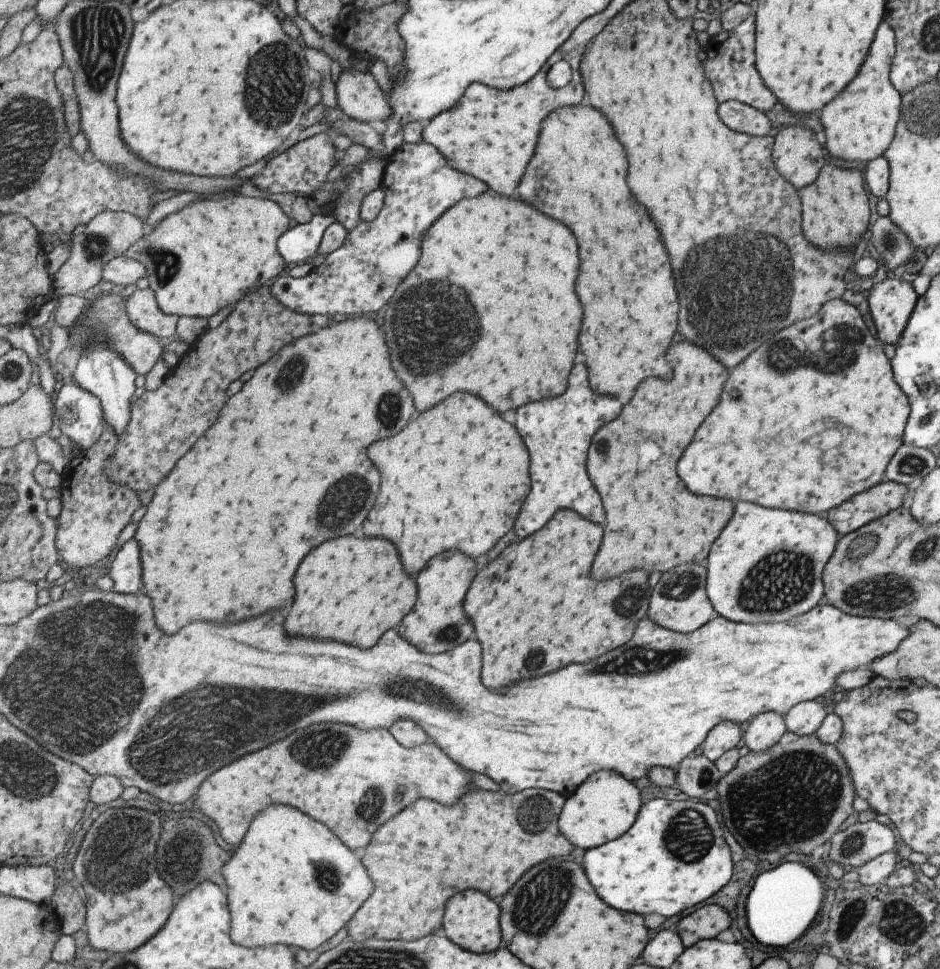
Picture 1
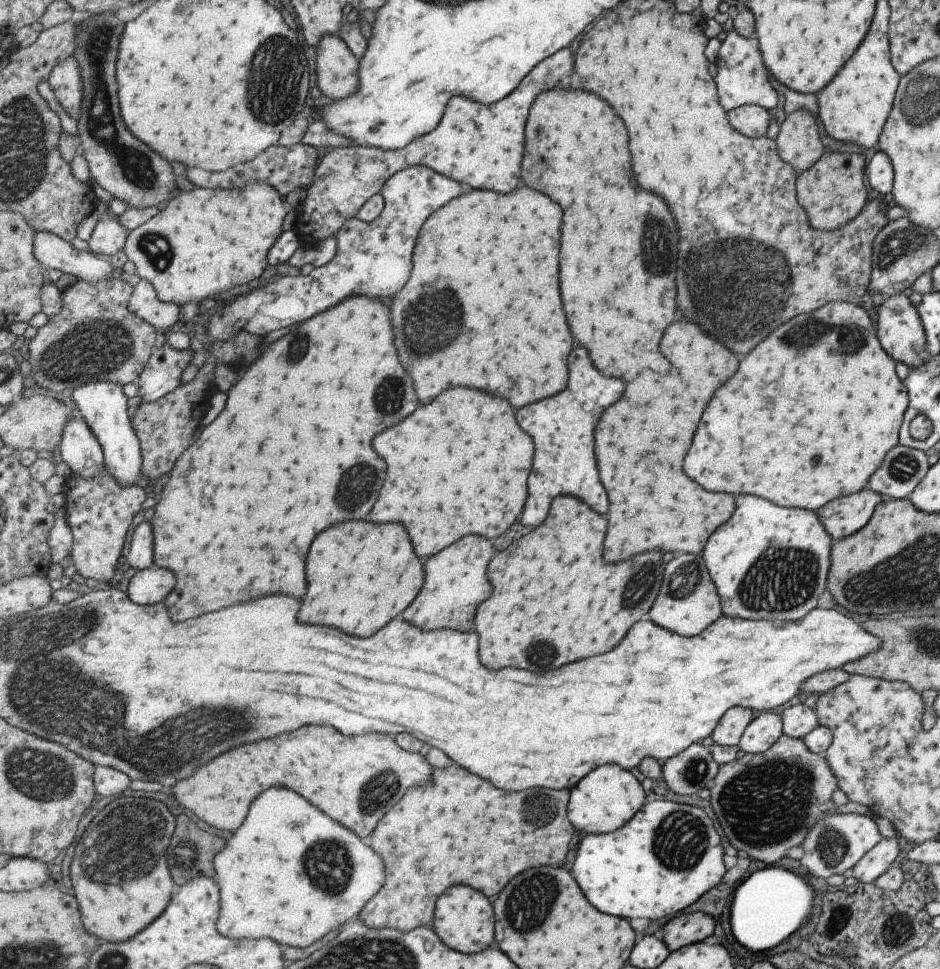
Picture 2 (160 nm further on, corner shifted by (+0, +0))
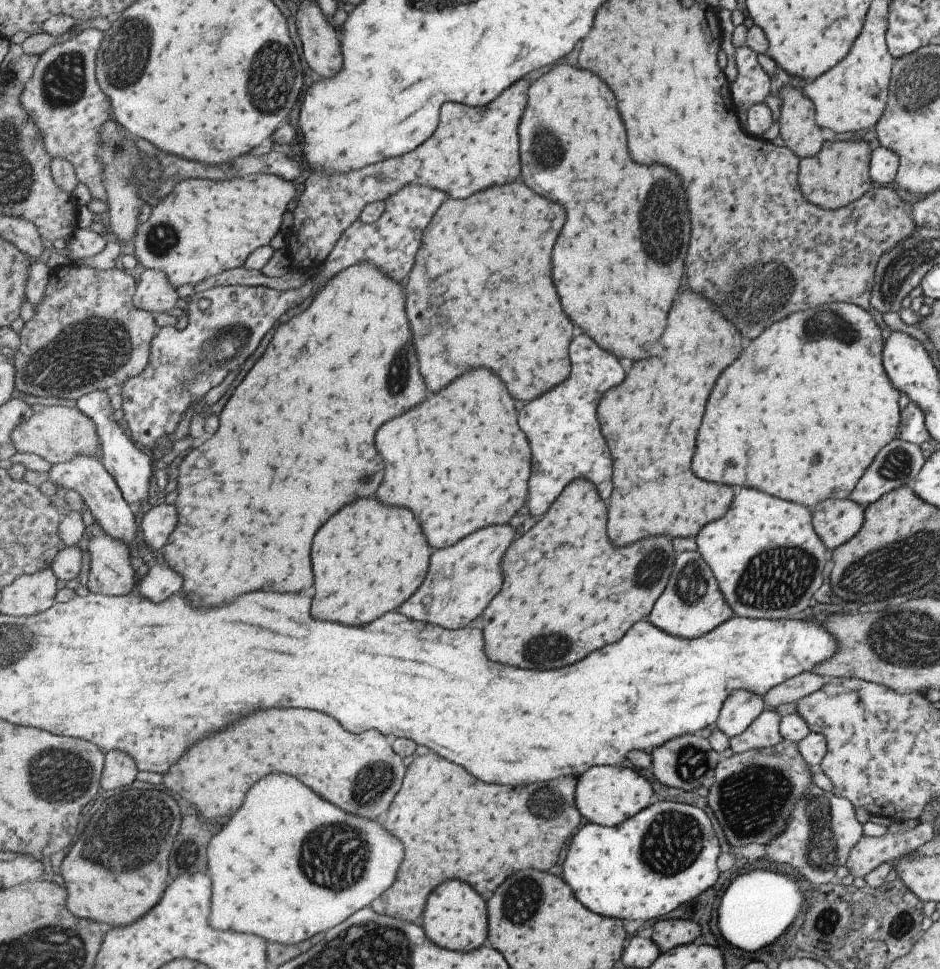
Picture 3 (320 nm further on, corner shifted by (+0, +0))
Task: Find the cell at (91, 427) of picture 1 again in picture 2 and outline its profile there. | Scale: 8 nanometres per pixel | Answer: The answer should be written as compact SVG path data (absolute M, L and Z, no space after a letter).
M77 407L75 410L56 456L67 464L73 474L97 479L106 472L104 452L80 410Z

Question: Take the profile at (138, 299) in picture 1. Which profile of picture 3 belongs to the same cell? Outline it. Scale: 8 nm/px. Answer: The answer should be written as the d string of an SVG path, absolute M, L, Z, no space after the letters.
M146 269L140 276L140 283L134 297L138 307L147 309L153 314L171 313L173 306L179 304L180 300L178 289L170 283L164 270Z

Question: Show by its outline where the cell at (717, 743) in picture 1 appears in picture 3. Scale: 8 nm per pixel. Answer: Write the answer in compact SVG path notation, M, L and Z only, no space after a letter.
M735 689L723 701L715 719L716 727L728 738L741 734L762 711L762 696Z

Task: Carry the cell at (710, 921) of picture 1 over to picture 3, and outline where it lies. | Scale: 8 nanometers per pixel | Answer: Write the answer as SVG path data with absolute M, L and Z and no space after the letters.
M657 920L652 928L650 939L661 953L691 943L699 936L699 926L691 920Z

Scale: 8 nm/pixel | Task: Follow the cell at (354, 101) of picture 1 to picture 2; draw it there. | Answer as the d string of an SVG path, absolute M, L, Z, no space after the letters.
M328 34L313 51L322 94L332 101L341 101L360 92L360 59L339 34Z

